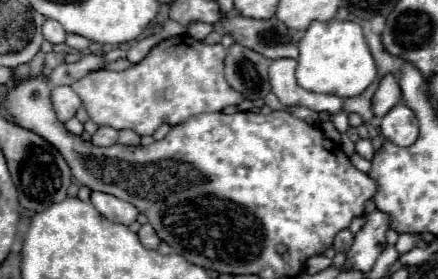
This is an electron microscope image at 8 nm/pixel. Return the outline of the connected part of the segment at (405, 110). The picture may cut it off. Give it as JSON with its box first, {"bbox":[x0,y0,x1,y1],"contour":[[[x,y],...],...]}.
{"bbox":[380,104,418,146],"contour":[[[396,104],[380,124],[380,130],[386,140],[398,146],[410,146],[418,138],[418,124],[414,112],[406,104]]]}

